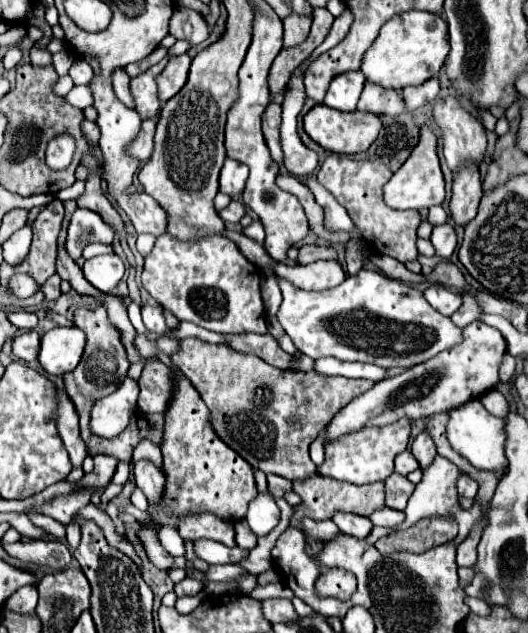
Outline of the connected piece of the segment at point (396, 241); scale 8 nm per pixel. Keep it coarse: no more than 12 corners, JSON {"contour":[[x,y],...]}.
{"contour":[[339,154],[319,184],[375,254],[417,258],[417,210],[383,202],[391,170]]}

